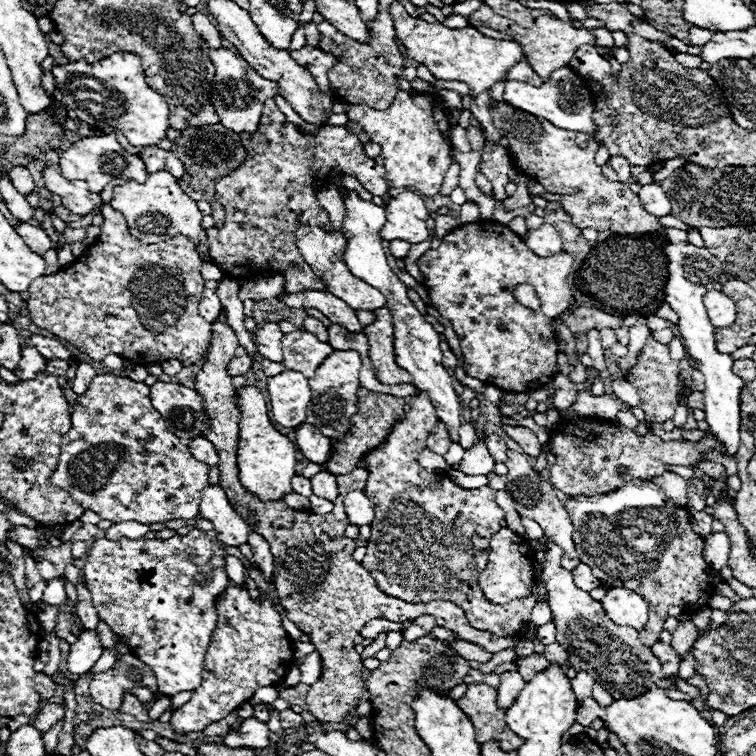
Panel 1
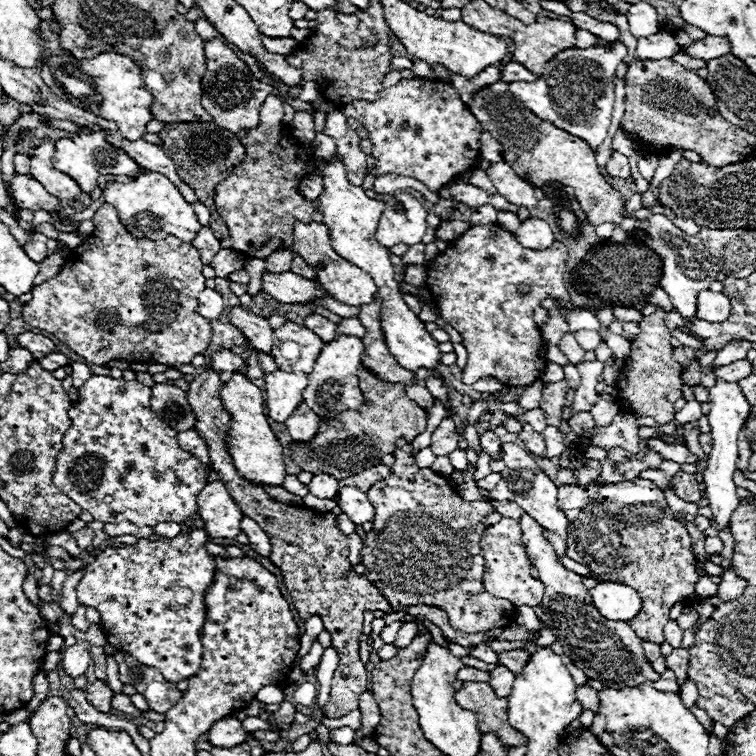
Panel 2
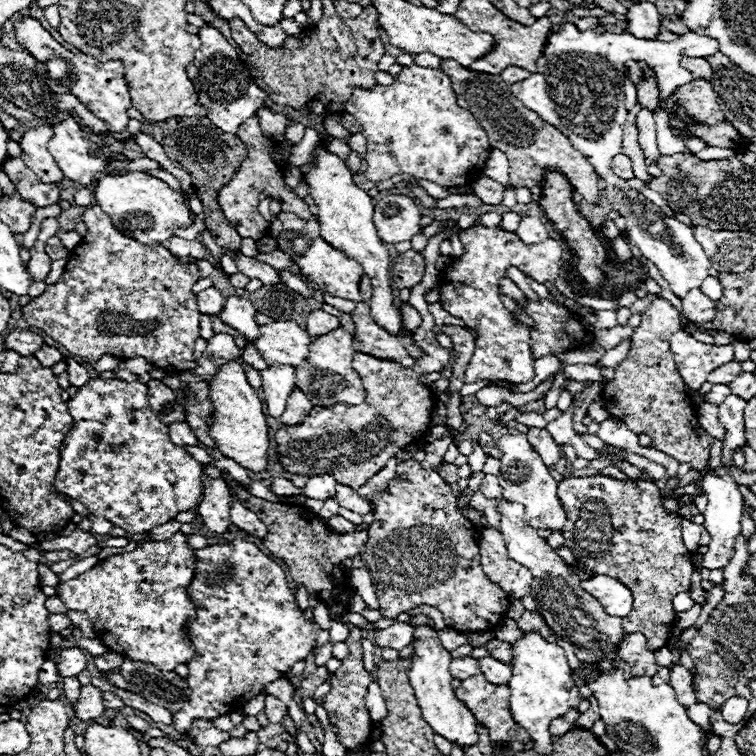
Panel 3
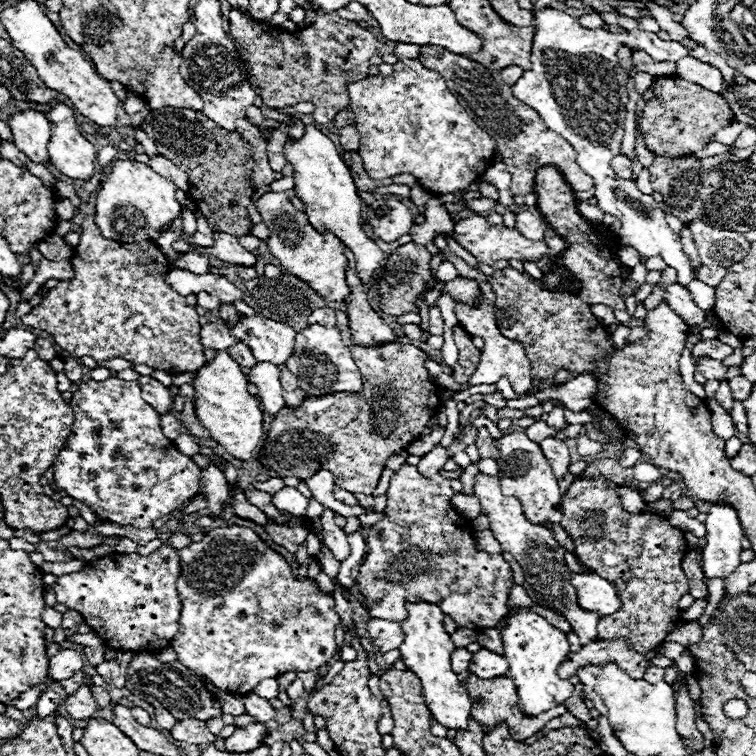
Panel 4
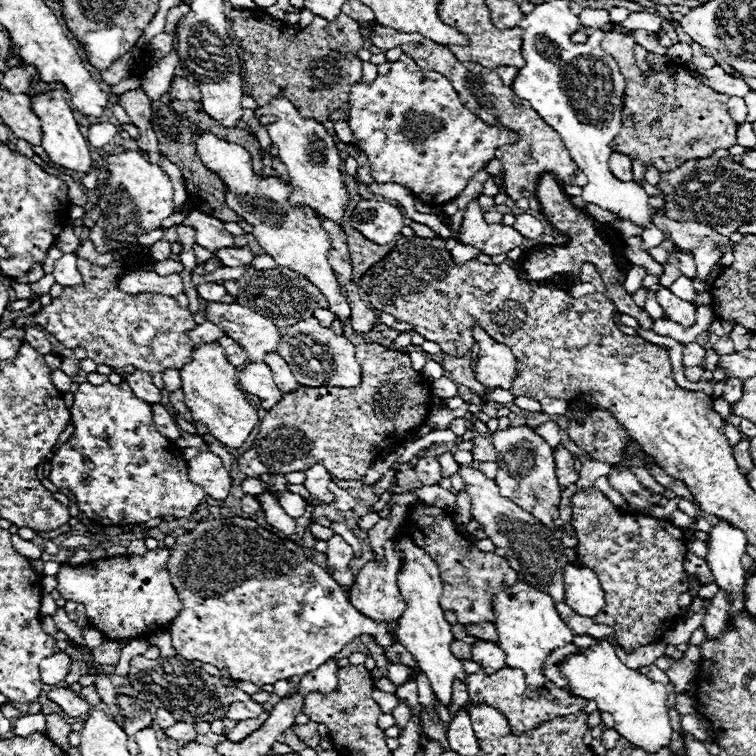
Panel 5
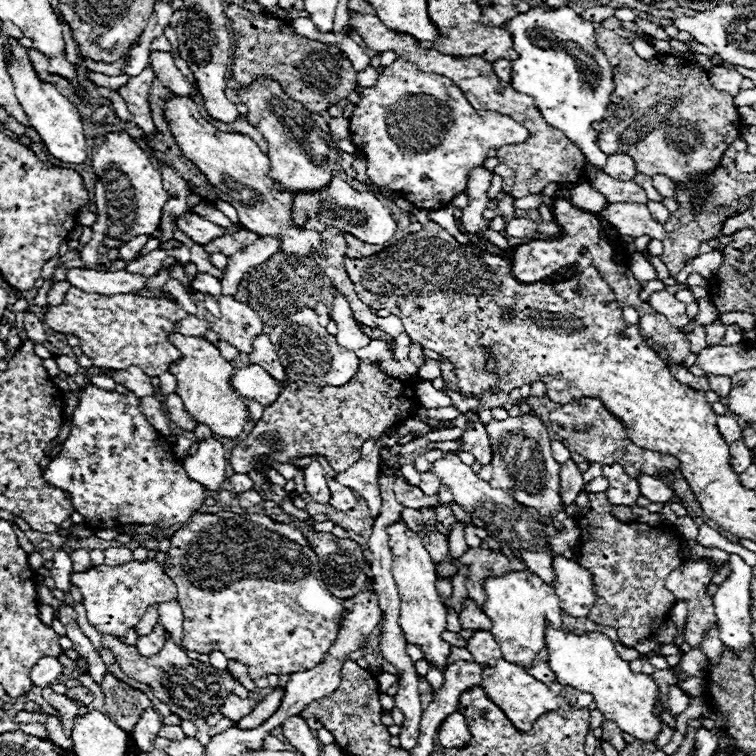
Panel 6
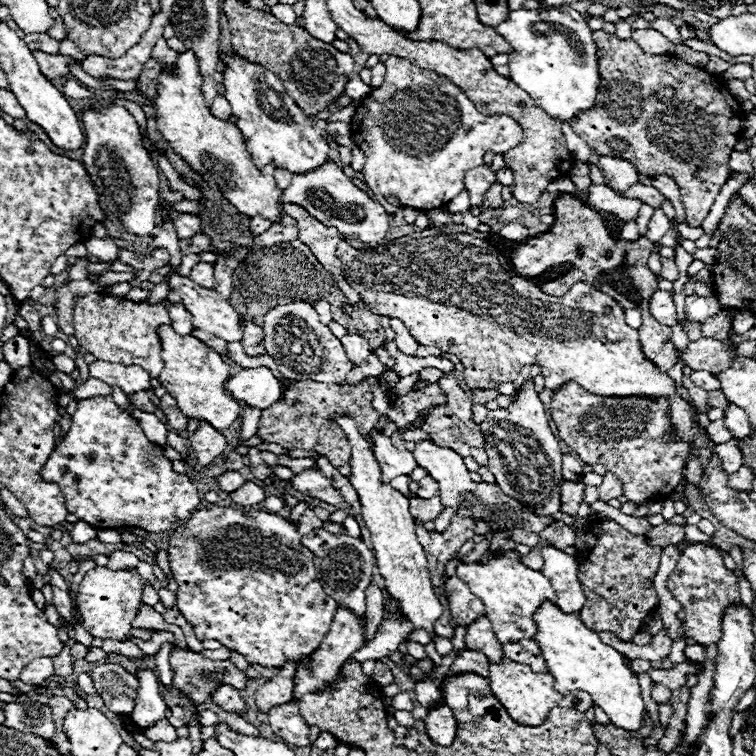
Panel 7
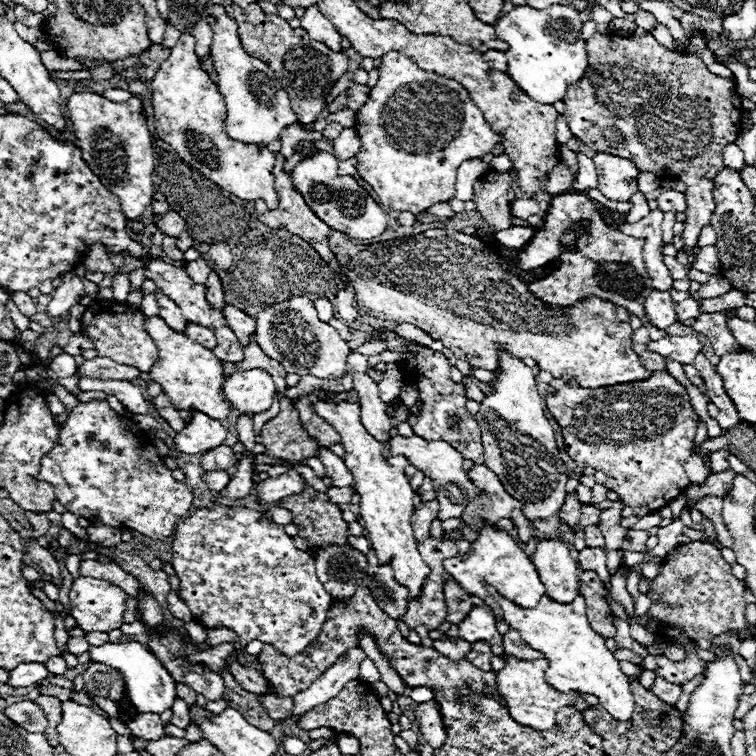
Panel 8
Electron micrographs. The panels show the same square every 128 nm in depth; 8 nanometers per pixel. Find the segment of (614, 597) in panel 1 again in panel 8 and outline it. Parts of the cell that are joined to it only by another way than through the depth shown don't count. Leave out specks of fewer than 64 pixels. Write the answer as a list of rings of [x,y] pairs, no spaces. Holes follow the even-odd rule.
[[[540,540],[530,560],[552,600],[568,604],[578,596],[578,564],[564,542]]]

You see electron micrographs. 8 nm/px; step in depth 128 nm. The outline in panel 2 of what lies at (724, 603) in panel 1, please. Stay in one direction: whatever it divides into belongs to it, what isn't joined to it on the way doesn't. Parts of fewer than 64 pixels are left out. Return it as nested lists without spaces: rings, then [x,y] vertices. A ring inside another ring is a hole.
[[[728,568],[726,572],[724,572],[724,576],[722,576],[722,582],[718,584],[718,598],[720,600],[724,600],[724,602],[730,602],[730,600],[736,600],[740,594],[742,594],[742,590],[746,588],[746,580],[742,580],[742,578],[738,578],[736,574],[734,574],[734,570],[732,568]]]

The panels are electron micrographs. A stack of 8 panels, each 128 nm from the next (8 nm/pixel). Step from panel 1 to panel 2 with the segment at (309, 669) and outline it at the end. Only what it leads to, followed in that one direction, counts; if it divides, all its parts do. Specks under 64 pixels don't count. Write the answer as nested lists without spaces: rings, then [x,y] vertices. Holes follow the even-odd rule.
[[[326,648],[322,658],[320,658],[320,664],[318,664],[318,670],[316,670],[316,678],[318,678],[318,708],[322,710],[322,716],[324,716],[324,706],[328,702],[328,696],[330,696],[330,680],[332,680],[332,674],[336,672],[338,668],[338,652],[336,648]]]

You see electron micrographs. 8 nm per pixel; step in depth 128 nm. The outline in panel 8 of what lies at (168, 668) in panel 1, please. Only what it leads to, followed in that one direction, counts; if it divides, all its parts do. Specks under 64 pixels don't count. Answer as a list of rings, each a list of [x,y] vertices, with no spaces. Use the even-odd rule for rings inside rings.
[[[76,578],[70,590],[70,614],[86,632],[116,630],[124,618],[126,594],[108,580]]]

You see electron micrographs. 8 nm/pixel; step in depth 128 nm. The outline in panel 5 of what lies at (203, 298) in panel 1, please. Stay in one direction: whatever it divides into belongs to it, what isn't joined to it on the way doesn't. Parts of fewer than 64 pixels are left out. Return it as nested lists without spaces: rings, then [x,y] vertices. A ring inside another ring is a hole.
[[[202,282],[202,284],[198,284],[198,294],[206,302],[216,302],[216,300],[222,300],[226,290],[224,290],[224,286],[220,286],[216,282]]]

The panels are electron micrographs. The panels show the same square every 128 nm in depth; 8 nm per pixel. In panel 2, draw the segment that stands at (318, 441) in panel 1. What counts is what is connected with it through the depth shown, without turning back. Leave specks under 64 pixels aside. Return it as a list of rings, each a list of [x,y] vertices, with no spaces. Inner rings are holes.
[[[302,402],[298,412],[294,412],[284,424],[286,424],[292,440],[308,442],[318,432],[318,422],[320,422],[320,418]]]

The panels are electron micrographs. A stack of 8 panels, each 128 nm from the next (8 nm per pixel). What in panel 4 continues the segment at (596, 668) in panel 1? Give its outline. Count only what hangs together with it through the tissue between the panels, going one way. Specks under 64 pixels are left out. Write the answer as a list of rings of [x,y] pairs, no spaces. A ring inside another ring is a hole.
[[[478,474],[474,476],[474,494],[480,500],[480,512],[488,516],[490,520],[490,532],[494,534],[494,538],[500,542],[504,552],[510,552],[516,562],[524,568],[526,574],[530,576],[538,576],[542,580],[542,584],[534,584],[534,590],[542,590],[538,594],[532,594],[534,602],[546,608],[556,608],[556,612],[564,614],[566,620],[572,624],[574,634],[580,638],[580,644],[590,644],[596,638],[596,626],[600,620],[600,614],[596,612],[586,612],[578,606],[576,602],[576,590],[570,584],[570,576],[572,572],[568,570],[566,562],[564,562],[564,554],[566,550],[554,540],[552,532],[544,526],[536,526],[530,524],[524,518],[522,506],[514,496],[504,496],[500,494],[500,480],[494,476],[486,476],[486,474]]]

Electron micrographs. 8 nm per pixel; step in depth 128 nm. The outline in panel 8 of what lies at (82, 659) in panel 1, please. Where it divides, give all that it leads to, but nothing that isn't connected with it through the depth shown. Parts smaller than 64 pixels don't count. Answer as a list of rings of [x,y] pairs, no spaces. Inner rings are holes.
[[[24,662],[24,664],[18,664],[12,672],[10,672],[10,678],[8,678],[8,686],[12,688],[28,688],[32,684],[38,684],[40,680],[48,678],[48,670],[44,668],[44,664],[38,664],[38,662]]]

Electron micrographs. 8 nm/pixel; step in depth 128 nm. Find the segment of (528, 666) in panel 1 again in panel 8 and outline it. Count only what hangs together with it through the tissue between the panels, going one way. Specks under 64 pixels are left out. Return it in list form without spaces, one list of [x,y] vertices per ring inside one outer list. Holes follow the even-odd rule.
[[[446,582],[444,584],[444,596],[446,596],[444,602],[446,602],[446,608],[448,608],[448,622],[460,624],[472,608],[472,600],[470,600],[468,592],[456,582]]]

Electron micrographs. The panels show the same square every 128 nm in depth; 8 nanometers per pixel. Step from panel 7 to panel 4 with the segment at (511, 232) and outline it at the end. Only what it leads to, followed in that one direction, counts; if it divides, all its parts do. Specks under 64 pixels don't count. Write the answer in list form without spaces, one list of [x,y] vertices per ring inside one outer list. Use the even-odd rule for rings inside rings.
[[[526,210],[526,212],[516,214],[516,228],[528,240],[542,240],[544,238],[544,232],[546,232],[544,230],[546,228],[546,222],[544,222],[544,218],[534,216],[534,214],[530,214]]]

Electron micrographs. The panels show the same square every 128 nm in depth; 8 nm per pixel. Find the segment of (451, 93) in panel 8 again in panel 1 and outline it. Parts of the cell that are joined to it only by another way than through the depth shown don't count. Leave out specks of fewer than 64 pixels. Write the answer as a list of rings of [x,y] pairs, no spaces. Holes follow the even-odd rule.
[[[398,90],[394,102],[386,110],[374,110],[366,104],[352,104],[346,110],[352,122],[358,122],[372,142],[382,146],[380,158],[384,162],[386,180],[392,188],[412,186],[426,196],[440,192],[446,170],[452,162],[452,140],[448,110],[436,94]]]

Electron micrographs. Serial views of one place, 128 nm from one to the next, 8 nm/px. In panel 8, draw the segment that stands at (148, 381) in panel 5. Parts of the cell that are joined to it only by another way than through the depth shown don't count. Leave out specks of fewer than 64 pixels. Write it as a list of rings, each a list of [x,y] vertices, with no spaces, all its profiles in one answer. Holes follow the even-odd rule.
[[[92,358],[92,360],[84,360],[78,370],[80,376],[88,376],[88,378],[100,378],[100,380],[132,380],[138,378],[140,372],[132,366],[122,366],[110,358]]]

